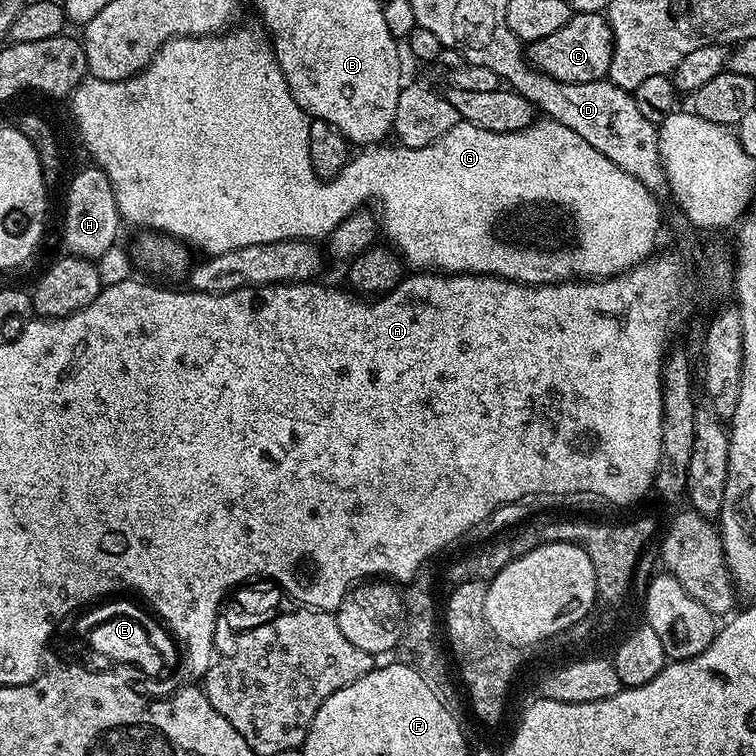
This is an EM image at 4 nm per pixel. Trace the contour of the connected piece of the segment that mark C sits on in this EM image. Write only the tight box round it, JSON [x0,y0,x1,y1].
[526,12,612,82]

